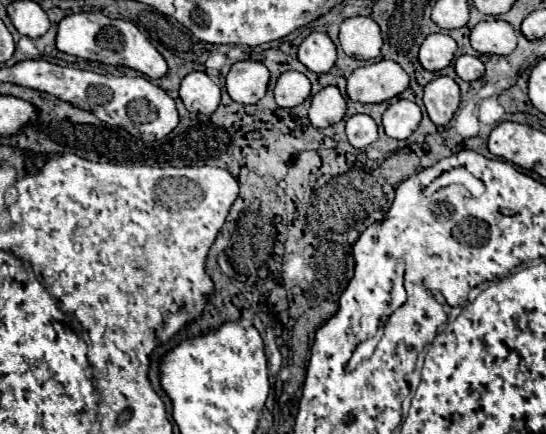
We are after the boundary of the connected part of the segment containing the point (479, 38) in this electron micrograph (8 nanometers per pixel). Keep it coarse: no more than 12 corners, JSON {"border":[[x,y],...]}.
{"border":[[479,22],[471,46],[481,54],[507,56],[517,48],[511,24]]}

